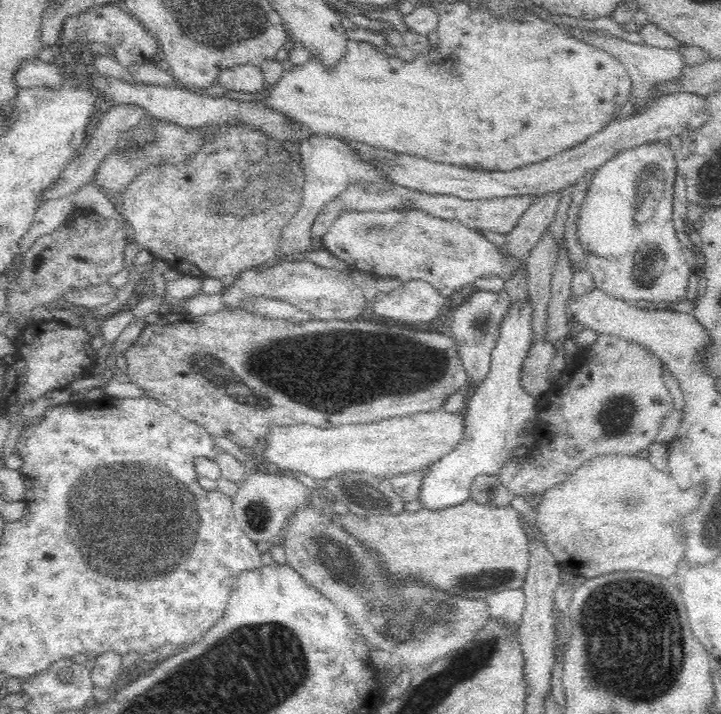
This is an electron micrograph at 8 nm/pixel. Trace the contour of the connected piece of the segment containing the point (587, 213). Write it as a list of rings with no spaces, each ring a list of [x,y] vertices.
[[[670,140],[645,142],[644,144],[624,149],[617,152],[610,160],[607,160],[602,166],[599,166],[590,181],[583,200],[579,220],[577,223],[577,236],[579,242],[587,254],[587,269],[593,274],[596,287],[604,292],[629,302],[636,300],[647,300],[652,308],[663,307],[666,304],[672,306],[676,301],[686,298],[686,288],[688,288],[688,278],[693,273],[686,263],[684,249],[682,249],[685,240],[675,229],[673,223],[673,204],[672,194],[676,184],[676,159],[674,159],[674,151],[670,145]]]

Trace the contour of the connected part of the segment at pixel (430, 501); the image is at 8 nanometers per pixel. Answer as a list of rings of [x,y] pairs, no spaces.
[[[526,298],[526,302],[513,302],[510,312],[502,320],[500,336],[491,354],[490,372],[470,394],[462,412],[465,417],[465,440],[450,455],[428,469],[418,496],[423,508],[444,510],[470,501],[471,485],[478,476],[499,476],[506,460],[517,448],[527,448],[528,452],[538,450],[534,438],[520,435],[522,428],[538,414],[538,400],[524,391],[520,384],[522,364],[532,346],[532,313],[531,301]]]

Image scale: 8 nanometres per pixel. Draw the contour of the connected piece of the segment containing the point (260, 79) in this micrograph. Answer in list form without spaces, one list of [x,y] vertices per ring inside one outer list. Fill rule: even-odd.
[[[251,64],[234,65],[223,69],[218,76],[217,85],[236,92],[260,92],[265,88],[265,77],[260,68]]]

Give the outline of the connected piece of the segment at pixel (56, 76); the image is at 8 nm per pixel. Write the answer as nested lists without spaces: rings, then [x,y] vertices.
[[[32,57],[18,63],[14,81],[20,88],[42,86],[43,88],[60,89],[66,84],[66,75],[56,63],[50,64],[38,57]]]

